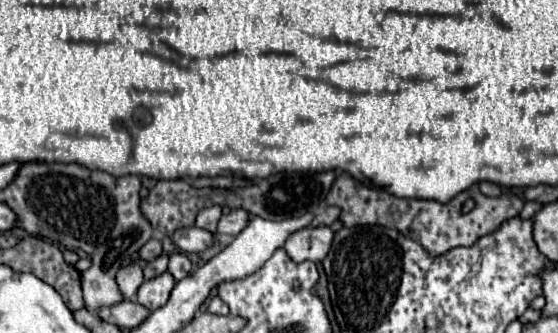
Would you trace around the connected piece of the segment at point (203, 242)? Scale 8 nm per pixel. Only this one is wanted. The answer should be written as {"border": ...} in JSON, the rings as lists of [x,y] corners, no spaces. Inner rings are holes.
{"border":[[[185,227],[185,229],[177,229],[173,235],[171,235],[173,243],[189,253],[189,251],[203,251],[211,245],[213,241],[213,235],[209,231],[203,231],[203,229],[197,229],[197,227]]]}

